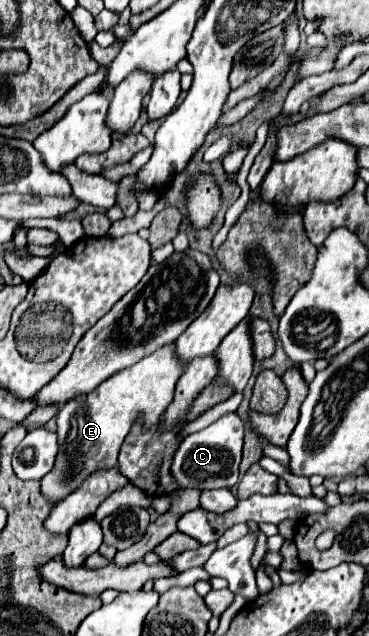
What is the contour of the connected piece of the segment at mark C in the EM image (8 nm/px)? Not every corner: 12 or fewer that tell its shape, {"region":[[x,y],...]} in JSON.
{"region":[[226,414],[186,436],[174,456],[180,488],[238,482],[244,424]]}

